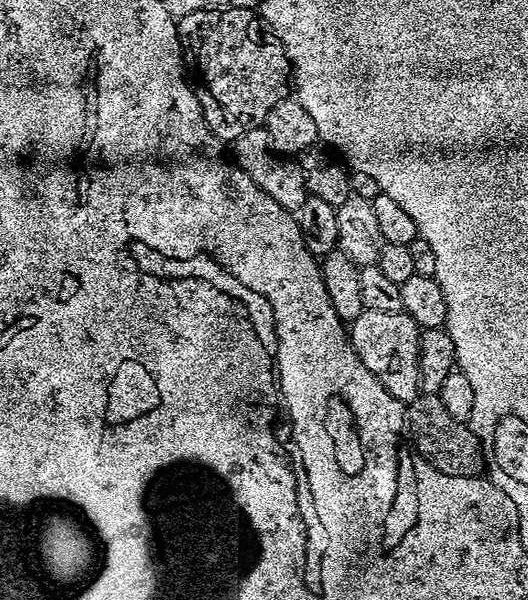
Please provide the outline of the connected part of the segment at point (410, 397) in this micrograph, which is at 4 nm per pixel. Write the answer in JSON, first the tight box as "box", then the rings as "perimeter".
{"box":[350,308,421,402],"perimeter":[[[365,308],[350,324],[352,348],[358,354],[362,366],[366,366],[366,370],[370,370],[374,378],[378,378],[378,382],[391,396],[405,402],[411,402],[421,395],[418,378],[421,331],[414,318],[410,318],[410,314],[404,311],[385,314]]]}

